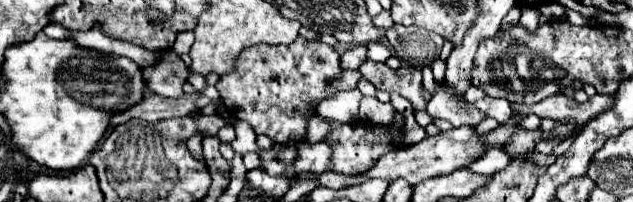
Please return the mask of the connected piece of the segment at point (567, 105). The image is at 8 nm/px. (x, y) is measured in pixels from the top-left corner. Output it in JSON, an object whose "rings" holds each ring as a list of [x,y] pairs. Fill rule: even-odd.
{"rings":[[[552,95],[550,99],[542,99],[540,103],[530,105],[512,105],[518,113],[536,113],[540,119],[548,117],[552,121],[562,121],[562,123],[586,123],[586,119],[594,119],[594,115],[600,115],[602,111],[606,111],[606,107],[610,107],[610,99],[614,99],[614,95],[594,95],[590,97],[586,103],[578,103],[572,97],[566,95]]]}

